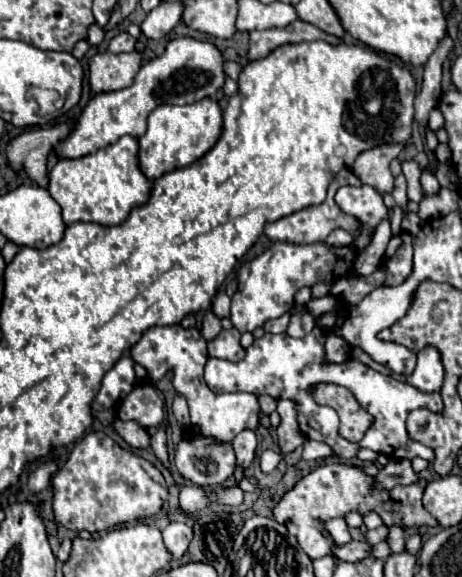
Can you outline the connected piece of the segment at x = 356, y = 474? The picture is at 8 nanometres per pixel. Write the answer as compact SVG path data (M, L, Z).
M324 464L312 470L308 476L298 480L292 490L288 490L280 502L274 506L274 520L284 524L290 534L296 536L300 548L312 558L322 558L332 550L332 536L326 532L324 522L330 518L344 518L348 512L376 512L386 526L400 528L420 528L420 526L437 527L434 520L422 506L422 492L426 480L418 478L418 482L408 486L394 486L392 490L382 490L376 486L376 478L364 472L364 466L354 464Z

